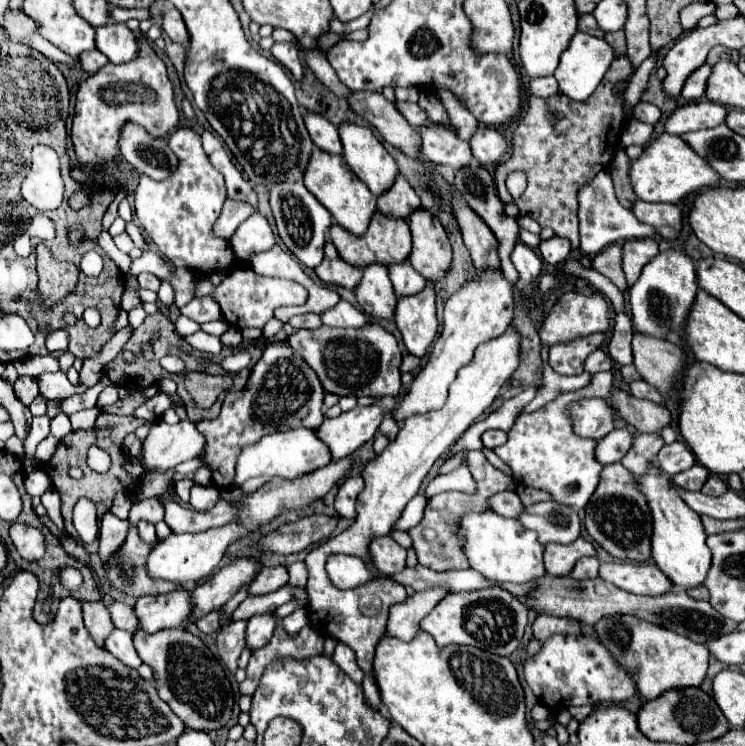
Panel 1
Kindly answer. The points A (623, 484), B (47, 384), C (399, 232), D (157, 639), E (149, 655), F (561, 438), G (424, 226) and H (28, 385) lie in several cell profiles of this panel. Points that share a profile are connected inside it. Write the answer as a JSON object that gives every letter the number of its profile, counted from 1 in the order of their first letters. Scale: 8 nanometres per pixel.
{"A":1,"B":2,"C":3,"D":4,"E":4,"F":5,"G":6,"H":7}

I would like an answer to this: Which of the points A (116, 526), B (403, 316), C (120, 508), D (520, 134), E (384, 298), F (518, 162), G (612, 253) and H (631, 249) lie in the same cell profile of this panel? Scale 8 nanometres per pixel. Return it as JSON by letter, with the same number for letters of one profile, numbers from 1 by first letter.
{"A":1,"B":2,"C":3,"D":4,"E":5,"F":4,"G":6,"H":7}

